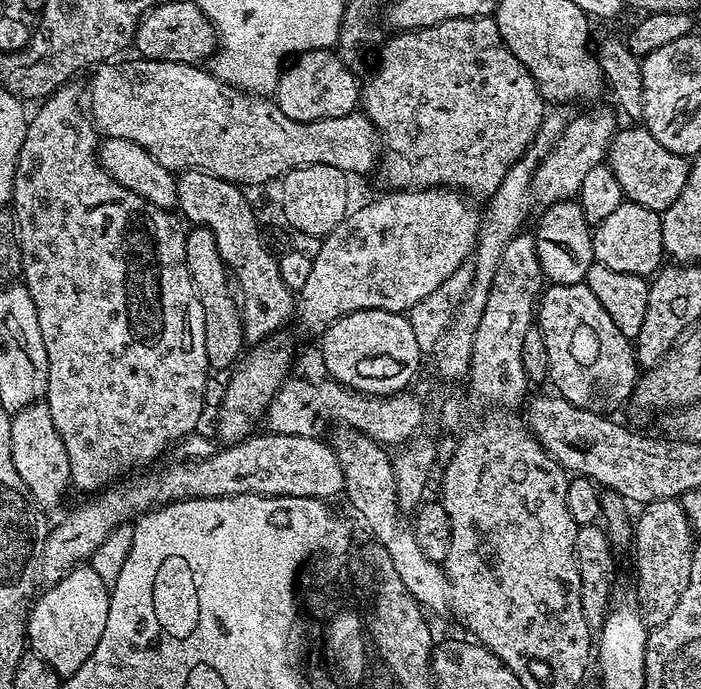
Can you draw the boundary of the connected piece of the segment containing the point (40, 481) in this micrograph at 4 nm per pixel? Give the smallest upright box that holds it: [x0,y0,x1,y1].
[10,403,72,510]

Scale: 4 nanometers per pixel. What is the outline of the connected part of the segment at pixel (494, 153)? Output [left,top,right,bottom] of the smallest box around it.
[360,16,546,198]

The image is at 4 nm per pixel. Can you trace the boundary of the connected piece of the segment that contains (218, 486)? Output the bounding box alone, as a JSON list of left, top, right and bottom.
[42,430,344,585]

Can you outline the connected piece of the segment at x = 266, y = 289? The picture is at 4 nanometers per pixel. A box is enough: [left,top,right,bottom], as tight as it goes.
[176,168,297,341]

